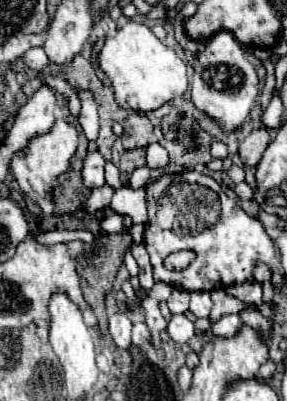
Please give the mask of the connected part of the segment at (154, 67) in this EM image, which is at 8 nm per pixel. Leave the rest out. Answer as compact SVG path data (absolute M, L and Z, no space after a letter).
M128 21L116 31L114 37L106 37L98 55L98 65L112 81L116 101L122 107L146 113L162 107L174 97L182 97L188 87L186 65L172 47L166 47L144 23Z

